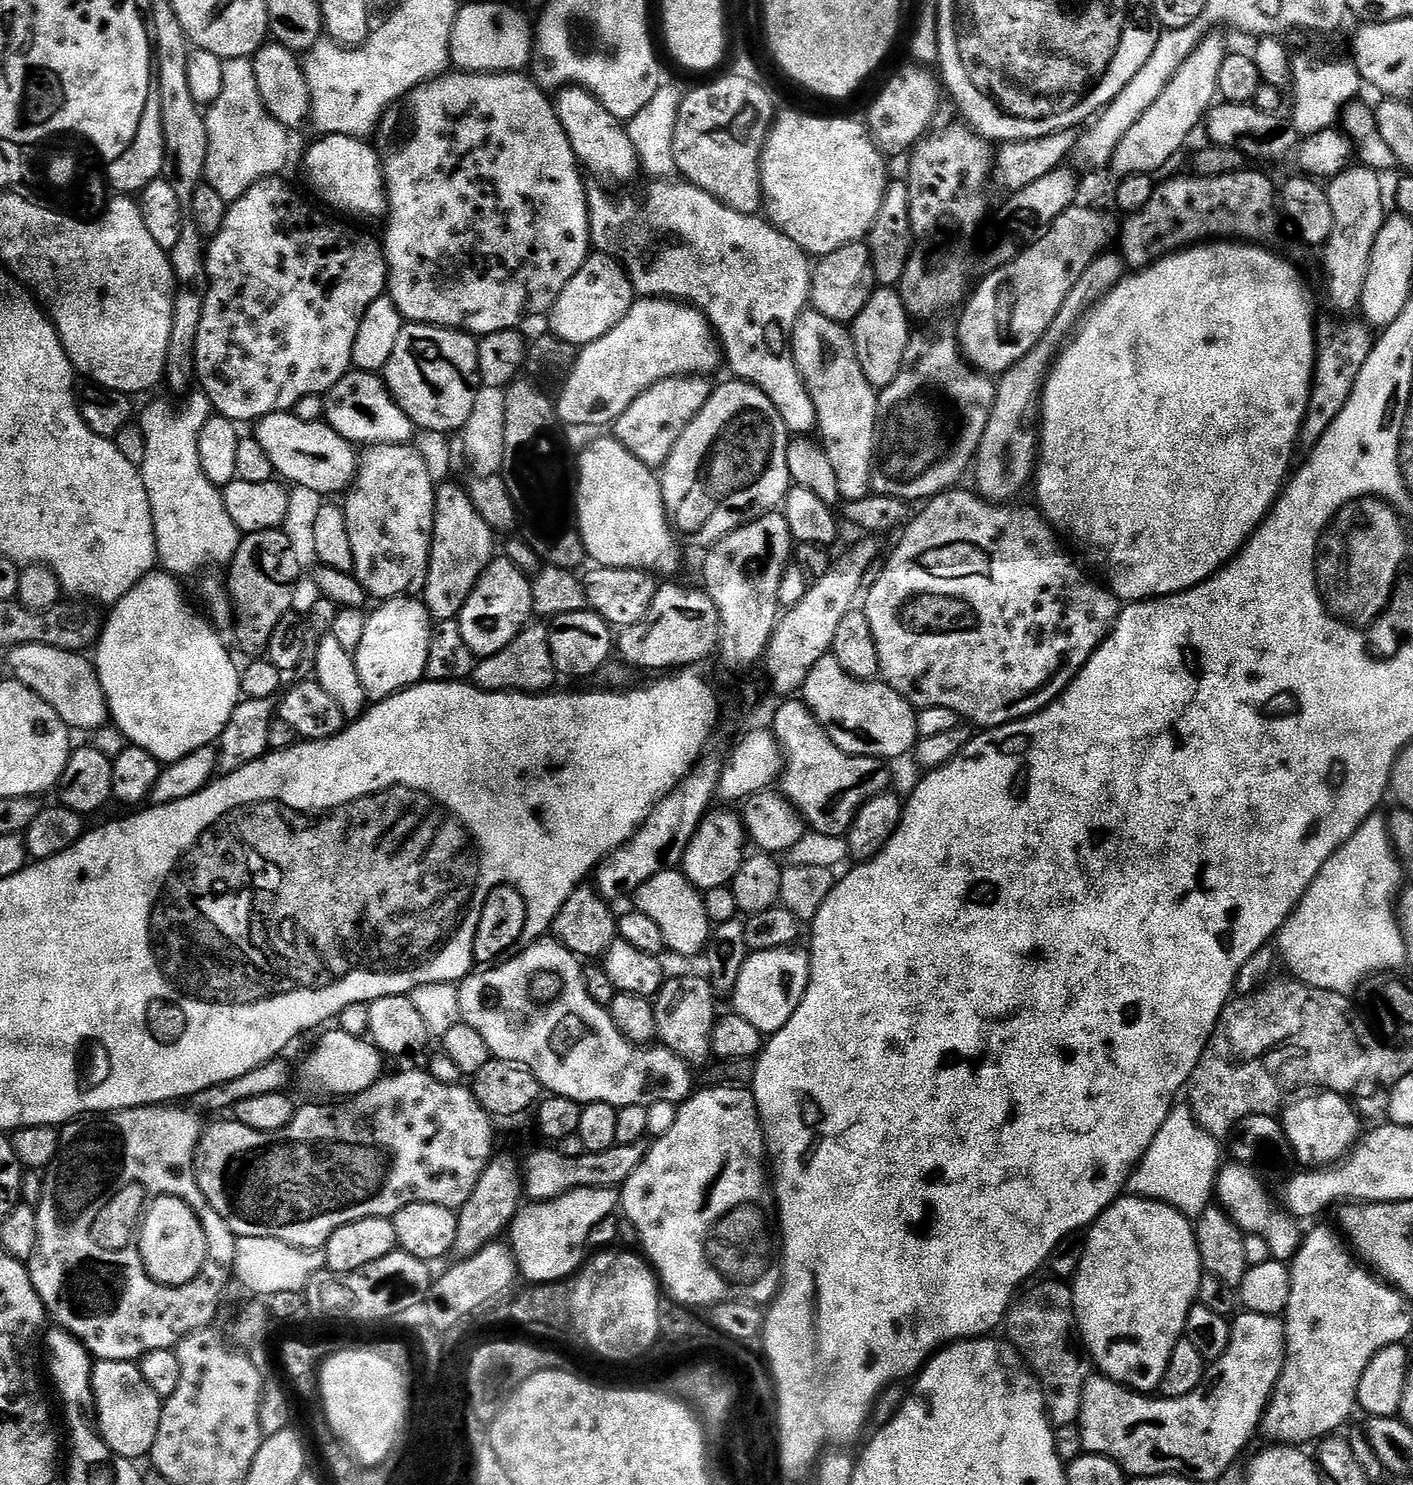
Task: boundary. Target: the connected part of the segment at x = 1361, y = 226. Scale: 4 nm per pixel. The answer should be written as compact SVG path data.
M1349 166L1344 172L1338 173L1337 176L1332 177L1327 181L1326 191L1330 198L1330 211L1334 218L1334 228L1328 239L1328 243L1323 245L1322 252L1324 252L1324 272L1328 275L1328 300L1340 312L1356 312L1362 302L1362 290L1366 286L1366 274L1370 274L1370 253L1374 251L1374 238L1378 238L1378 230L1382 230L1386 219L1386 211L1384 212L1384 192L1380 189L1381 177L1377 173L1371 172L1368 168L1363 166Z

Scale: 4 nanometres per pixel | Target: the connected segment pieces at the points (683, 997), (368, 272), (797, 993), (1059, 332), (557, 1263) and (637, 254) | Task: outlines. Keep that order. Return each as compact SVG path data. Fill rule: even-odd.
M707 975L665 979L652 1005L659 1043L681 1056L689 1066L703 1065L712 1056L712 1031L718 1019L716 1000L718 993L712 989Z
M280 178L263 180L250 186L250 190L242 194L242 198L231 201L226 218L222 222L222 231L211 237L206 248L205 270L208 272L208 286L203 293L204 309L201 325L198 326L194 376L196 380L200 379L199 391L207 394L213 409L228 420L237 422L259 422L263 416L275 412L292 412L302 398L324 396L349 372L354 338L358 338L358 326L368 307L385 295L388 286L388 259L384 257L384 249L377 237L375 240L372 236L355 236L354 233L347 232L342 225L335 224L332 220L323 220L318 213L312 212L310 205L300 201L298 193L291 192L282 181Z
M793 946L753 952L742 966L742 974L738 974L736 991L730 996L730 1000L736 1003L735 1015L746 1018L746 1022L750 1022L750 1026L760 1032L771 1034L782 1030L806 994L812 966L809 953L799 952L798 949Z
M1105 250L1096 256L1094 262L1086 266L1082 278L1074 282L1070 294L1066 294L1066 302L1062 302L1062 310L1058 310L1046 334L1042 334L1035 346L995 381L994 410L990 410L990 422L986 422L986 434L982 434L974 461L975 491L984 500L997 506L1003 505L1011 501L1008 500L1011 496L1023 490L1027 480L1029 483L1033 479L1034 463L1038 458L1038 432L1032 429L1032 419L1035 416L1037 419L1038 401L1045 391L1049 371L1066 338L1071 337L1074 329L1083 321L1086 310L1098 303L1125 275L1126 265L1119 251Z
M576 1188L554 1200L541 1200L521 1207L510 1225L510 1247L516 1253L519 1275L523 1279L525 1276L528 1279L527 1283L532 1286L559 1284L561 1280L575 1276L586 1260L584 1252L586 1253L588 1248L590 1230L594 1230L598 1222L609 1219L613 1215L612 1211L615 1208L617 1211L620 1207L620 1192L614 1188Z
M676 182L648 183L652 184L638 189L633 196L607 196L604 192L594 192L594 190L588 192L588 225L592 235L591 247L601 252L603 256L614 258L624 267L624 273L630 278L632 289L636 291L637 297L663 298L668 301L683 302L701 312L704 319L714 329L715 335L717 332L721 342L724 343L724 356L728 359L729 366L732 367L731 375L737 380L753 384L758 390L762 390L762 394L770 398L774 410L778 410L778 418L782 418L789 433L800 436L815 433L817 426L814 404L806 390L804 379L800 377L796 360L792 356L792 331L796 325L796 319L810 304L813 265L810 263L808 253L803 252L794 242L790 242L790 238L786 238L773 224L769 224L763 215L728 208L721 200L714 199L708 192L703 192L702 189L695 188L687 182L679 182L680 184L672 184Z

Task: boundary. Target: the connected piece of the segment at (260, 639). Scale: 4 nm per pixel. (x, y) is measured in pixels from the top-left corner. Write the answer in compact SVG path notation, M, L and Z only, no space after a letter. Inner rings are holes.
M280 528L270 530L258 530L249 532L241 539L232 563L227 565L228 580L226 590L234 603L234 612L238 617L236 628L236 640L240 643L248 658L260 658L267 653L270 634L274 634L274 626L287 614L293 611L296 600L295 584L300 580L300 556L292 545L290 537Z

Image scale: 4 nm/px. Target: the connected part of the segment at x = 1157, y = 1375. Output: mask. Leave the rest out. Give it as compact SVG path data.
M1141 1196L1116 1199L1087 1229L1084 1257L1070 1280L1076 1326L1091 1363L1103 1375L1134 1392L1155 1393L1162 1374L1166 1374L1170 1353L1184 1336L1186 1318L1197 1303L1198 1286L1205 1274L1196 1230L1189 1217L1168 1204L1143 1200Z

